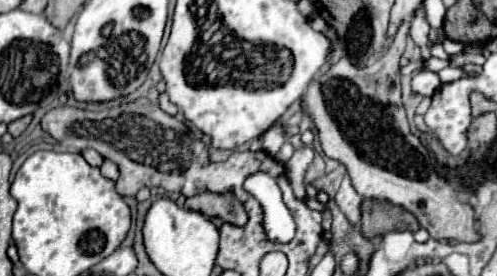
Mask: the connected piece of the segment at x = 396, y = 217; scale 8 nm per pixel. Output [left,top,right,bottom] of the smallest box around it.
[362,200,418,238]

